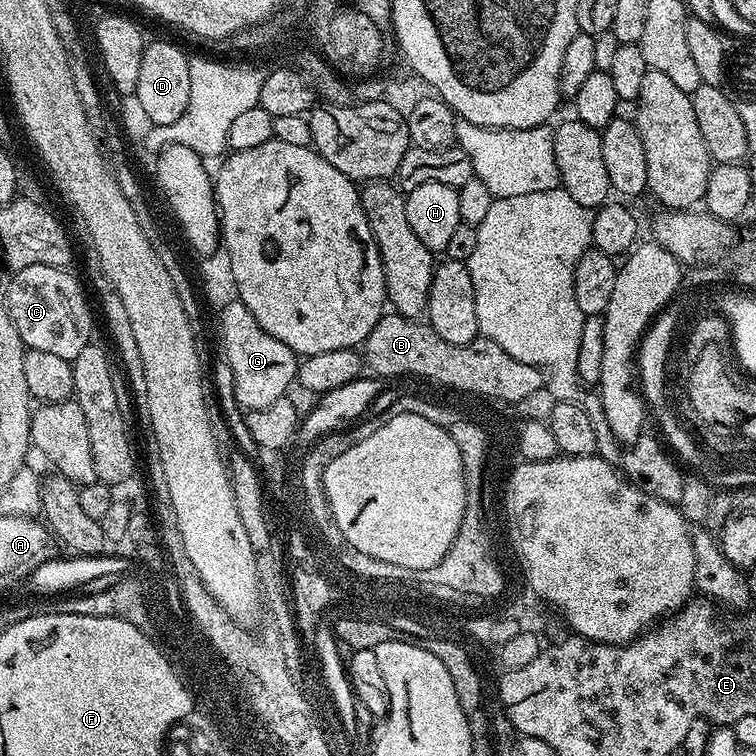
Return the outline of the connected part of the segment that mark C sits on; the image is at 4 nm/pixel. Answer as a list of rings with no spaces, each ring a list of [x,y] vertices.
[[[26,266],[11,273],[12,281],[8,284],[8,313],[14,322],[14,330],[22,338],[25,349],[47,350],[57,358],[66,358],[71,362],[93,339],[92,316],[88,313],[88,300],[80,289],[80,284],[71,276],[71,271],[54,266]]]

